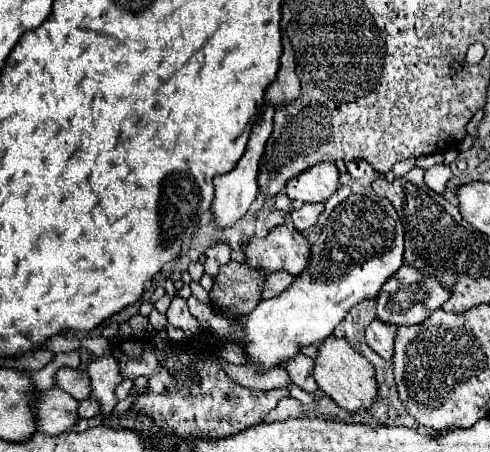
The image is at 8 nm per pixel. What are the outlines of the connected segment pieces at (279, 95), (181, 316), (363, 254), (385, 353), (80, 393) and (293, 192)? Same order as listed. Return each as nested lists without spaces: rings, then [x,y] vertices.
[[[286,35],[282,43],[284,43],[284,53],[280,57],[280,69],[278,69],[276,81],[266,89],[266,97],[264,97],[268,103],[276,107],[284,107],[286,103],[290,103],[300,95],[300,79],[296,75],[292,43],[288,43]]]
[[[174,297],[168,311],[166,311],[166,317],[168,317],[168,323],[182,329],[186,333],[188,339],[196,337],[202,333],[202,327],[198,325],[198,321],[190,315],[188,311],[188,305],[186,305],[186,299],[182,297]]]
[[[374,191],[352,193],[342,201],[324,225],[318,243],[312,245],[308,269],[294,283],[268,301],[260,301],[244,321],[240,347],[256,373],[266,373],[296,357],[302,347],[320,345],[332,329],[360,301],[378,295],[382,285],[398,271],[404,253],[404,227],[392,203]]]
[[[380,319],[372,321],[368,327],[366,327],[366,341],[368,345],[380,355],[384,357],[386,361],[392,359],[392,347],[394,347],[394,337],[396,337],[396,325],[388,325],[388,323],[382,323]]]
[[[60,367],[56,373],[56,383],[60,389],[70,393],[74,399],[82,401],[90,395],[90,383],[88,383],[88,373],[80,369],[70,369],[70,367]]]
[[[318,163],[304,175],[290,179],[286,193],[304,203],[324,203],[338,189],[338,169],[334,163]]]

